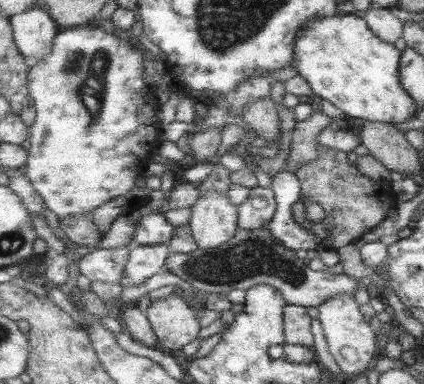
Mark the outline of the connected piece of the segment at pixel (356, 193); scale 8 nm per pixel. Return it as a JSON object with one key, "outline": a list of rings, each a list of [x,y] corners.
{"outline":[[[319,144],[319,152],[318,159],[305,163],[294,174],[302,185],[303,197],[318,203],[324,209],[326,218],[320,223],[310,222],[304,203],[294,207],[294,218],[300,226],[322,239],[322,246],[338,251],[357,243],[362,235],[380,227],[399,201],[390,181],[365,177],[355,164],[347,162],[346,151]]]}

